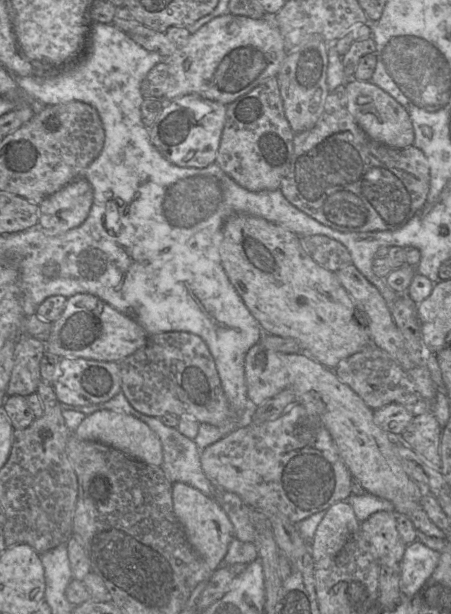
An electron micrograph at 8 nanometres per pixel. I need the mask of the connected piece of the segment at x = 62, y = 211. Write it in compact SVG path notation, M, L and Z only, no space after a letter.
M78 178L38 204L38 225L50 235L59 235L78 227L87 219L93 198L89 181Z

